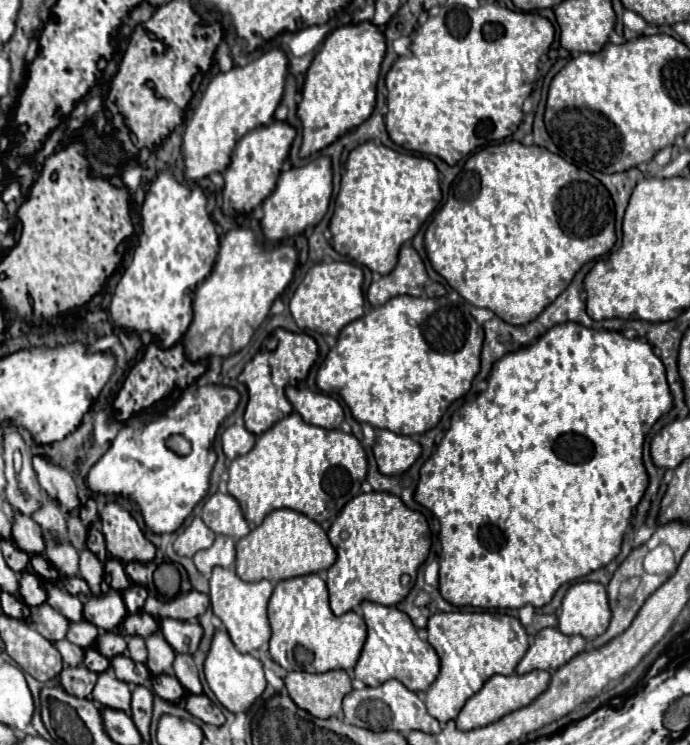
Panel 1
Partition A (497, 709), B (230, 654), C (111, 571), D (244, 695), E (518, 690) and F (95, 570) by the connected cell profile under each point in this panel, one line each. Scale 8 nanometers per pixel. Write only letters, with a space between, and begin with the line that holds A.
A E
B D
C
F

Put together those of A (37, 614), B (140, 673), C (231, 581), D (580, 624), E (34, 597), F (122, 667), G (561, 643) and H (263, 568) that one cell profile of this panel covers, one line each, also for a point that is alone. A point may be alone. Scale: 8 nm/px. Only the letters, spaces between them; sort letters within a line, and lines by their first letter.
A
B F
C
D
E
G
H

